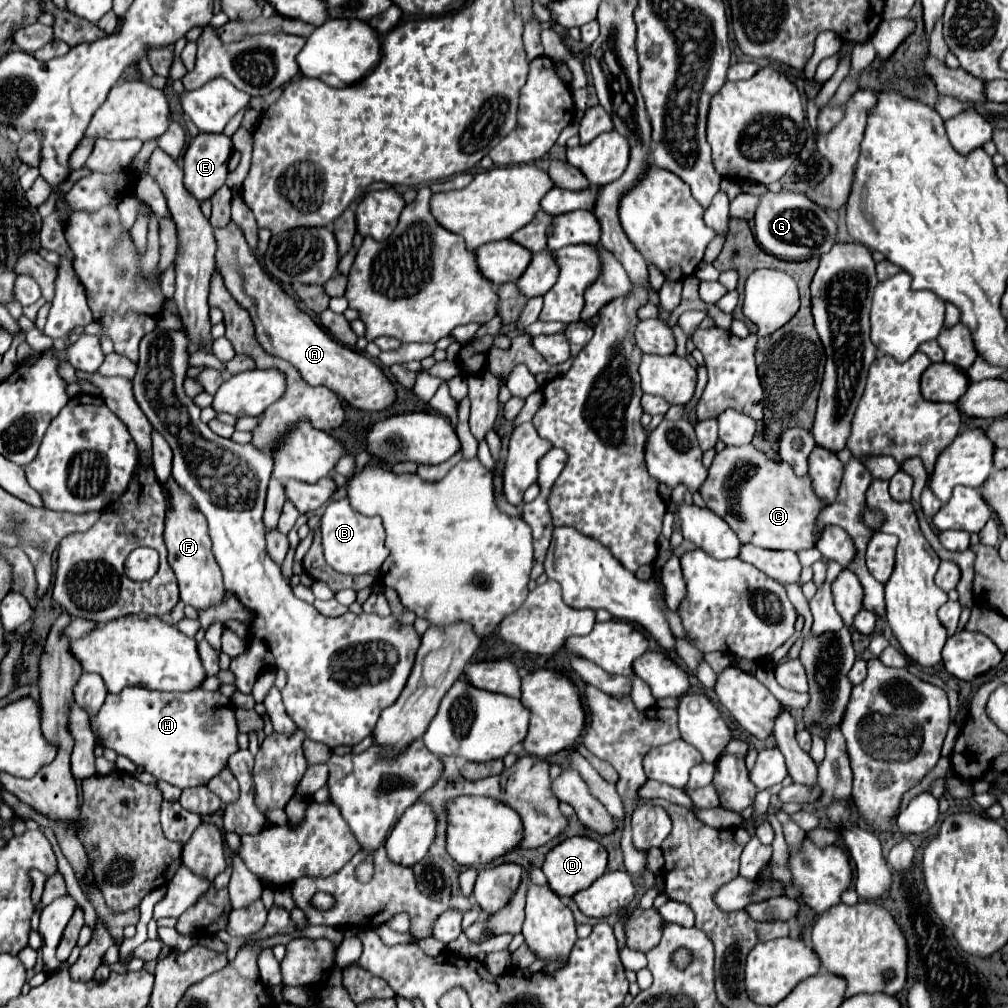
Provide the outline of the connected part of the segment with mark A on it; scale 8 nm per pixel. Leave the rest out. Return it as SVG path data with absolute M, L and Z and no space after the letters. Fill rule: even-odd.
M230 221L226 227L214 229L216 237L216 271L222 275L226 289L244 307L254 323L258 343L272 355L290 361L306 383L324 385L336 395L346 399L352 407L364 411L382 411L396 399L394 385L386 379L380 367L376 367L366 355L334 341L318 323L298 309L296 301L264 273L252 249L248 247L242 229Z

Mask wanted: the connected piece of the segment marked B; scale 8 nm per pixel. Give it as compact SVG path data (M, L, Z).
M346 499L328 503L322 517L322 547L326 563L346 575L362 575L368 571L378 571L380 565L388 557L388 549L384 545L384 525L380 517L366 517L350 509Z

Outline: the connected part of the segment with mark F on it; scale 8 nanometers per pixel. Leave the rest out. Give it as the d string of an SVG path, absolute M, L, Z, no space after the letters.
M172 479L166 483L166 487L172 493L172 505L166 509L164 541L168 547L168 561L178 579L180 601L194 607L196 611L218 607L224 601L224 583L222 583L220 567L212 555L212 541L208 537L206 519L194 509L194 501L190 501L190 497L182 497L182 493L174 489Z

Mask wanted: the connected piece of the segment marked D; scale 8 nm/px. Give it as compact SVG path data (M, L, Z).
M570 837L560 845L556 845L546 855L542 871L548 877L548 885L556 895L572 897L578 891L586 889L590 883L594 883L594 879L598 879L606 871L606 865L608 865L608 853L598 841L590 837Z

